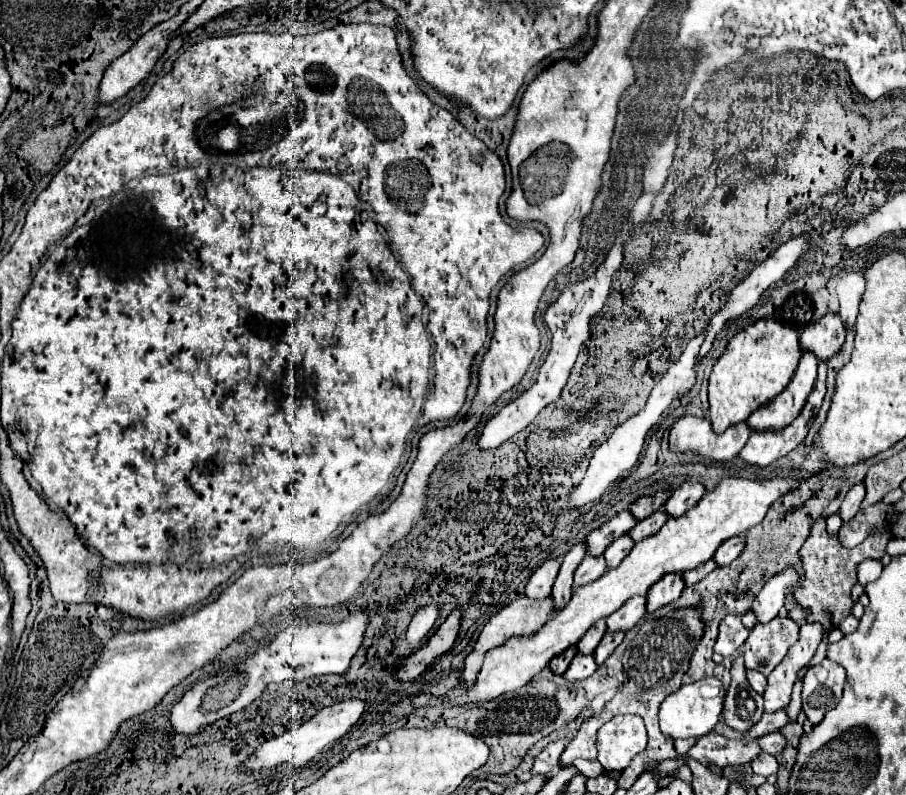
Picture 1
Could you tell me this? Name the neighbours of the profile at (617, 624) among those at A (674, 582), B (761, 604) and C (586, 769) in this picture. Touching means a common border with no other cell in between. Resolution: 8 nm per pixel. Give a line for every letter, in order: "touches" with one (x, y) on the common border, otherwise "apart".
A: touches (646, 605)
B: apart
C: apart

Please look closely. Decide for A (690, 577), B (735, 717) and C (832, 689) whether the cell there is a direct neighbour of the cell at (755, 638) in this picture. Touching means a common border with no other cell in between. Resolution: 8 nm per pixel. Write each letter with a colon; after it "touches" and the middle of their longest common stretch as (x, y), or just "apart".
A: apart
B: touches (744, 661)
C: apart

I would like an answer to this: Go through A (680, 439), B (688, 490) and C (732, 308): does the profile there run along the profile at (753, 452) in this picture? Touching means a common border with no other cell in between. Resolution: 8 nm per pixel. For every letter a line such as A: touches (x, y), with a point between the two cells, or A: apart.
A: touches (744, 444)
B: apart
C: apart

